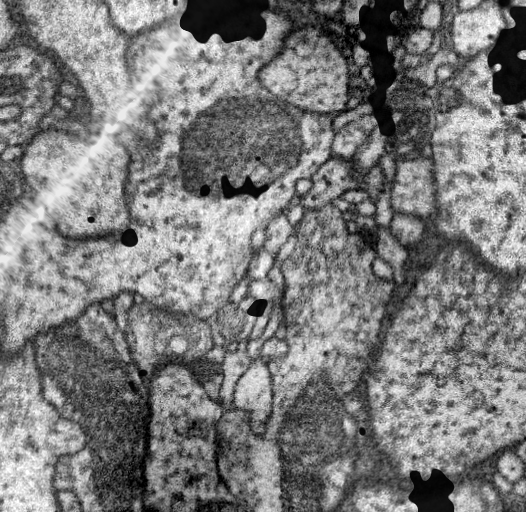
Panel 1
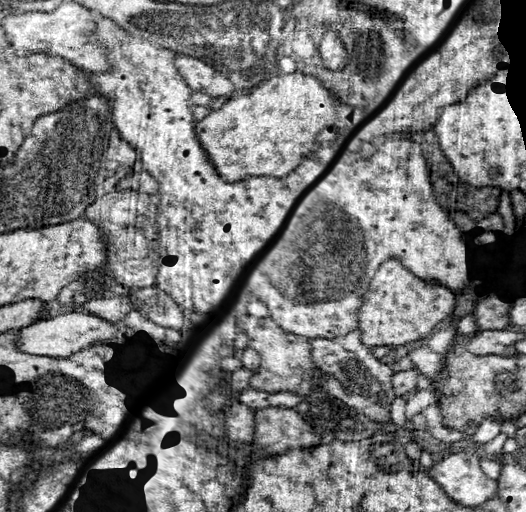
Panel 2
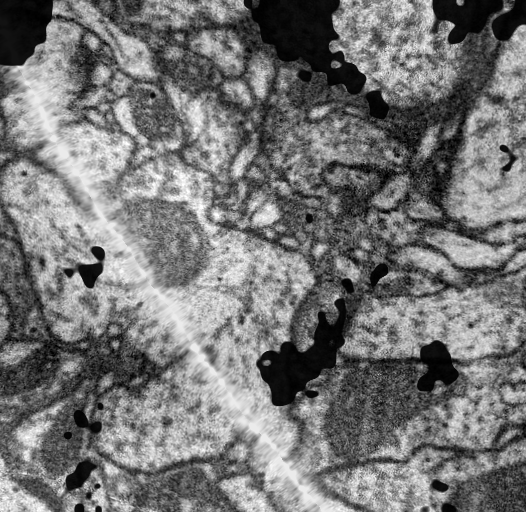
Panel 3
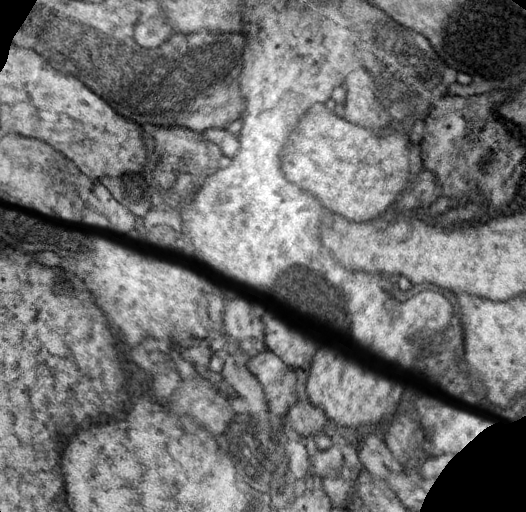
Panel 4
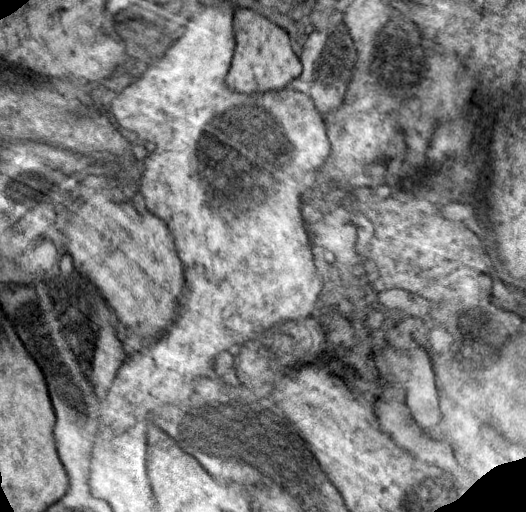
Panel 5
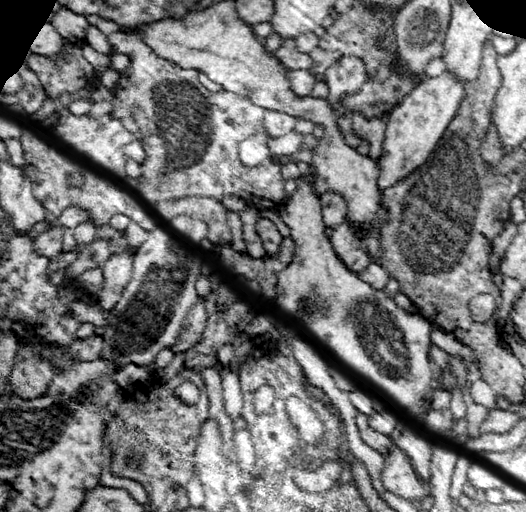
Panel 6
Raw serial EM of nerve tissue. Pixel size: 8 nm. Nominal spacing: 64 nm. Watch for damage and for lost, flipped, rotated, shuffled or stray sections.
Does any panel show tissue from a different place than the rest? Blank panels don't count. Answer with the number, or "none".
6

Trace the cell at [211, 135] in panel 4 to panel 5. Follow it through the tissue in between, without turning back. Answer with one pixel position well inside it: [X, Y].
[224, 366]

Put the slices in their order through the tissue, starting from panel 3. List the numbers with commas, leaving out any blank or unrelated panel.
3, 5, 2, 1, 4

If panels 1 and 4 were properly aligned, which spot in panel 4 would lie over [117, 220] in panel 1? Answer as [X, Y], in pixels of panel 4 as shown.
[298, 174]

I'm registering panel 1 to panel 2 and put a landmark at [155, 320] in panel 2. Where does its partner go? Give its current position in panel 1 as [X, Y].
[246, 328]

